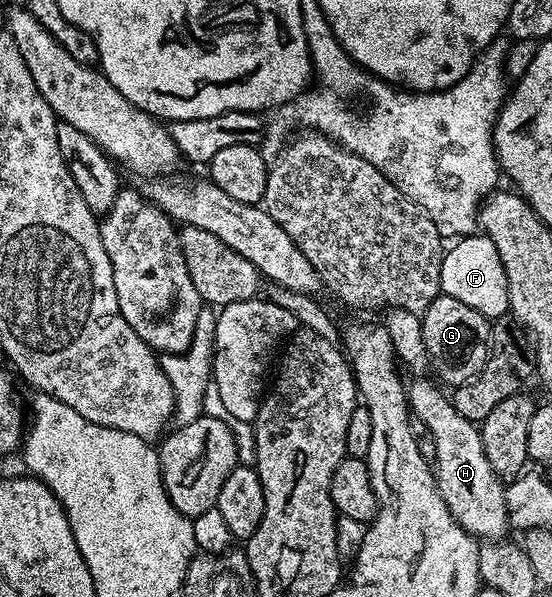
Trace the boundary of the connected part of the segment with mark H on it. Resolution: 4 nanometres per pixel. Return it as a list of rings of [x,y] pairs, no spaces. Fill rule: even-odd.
[[[427,377],[410,380],[407,402],[410,414],[418,422],[419,419],[423,422],[424,429],[435,442],[433,470],[441,497],[453,517],[469,534],[483,541],[498,540],[508,534],[506,531],[509,528],[504,480],[493,473],[493,465],[489,465],[489,457],[485,457],[485,445],[481,445],[479,427],[457,413],[442,386],[434,387],[423,378]]]

